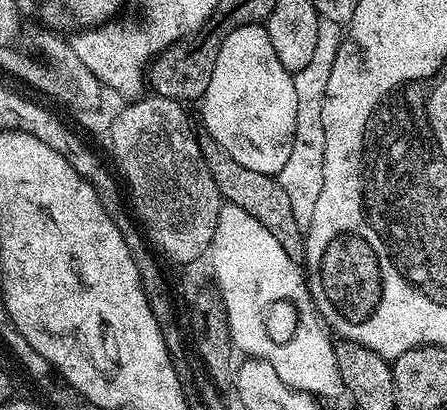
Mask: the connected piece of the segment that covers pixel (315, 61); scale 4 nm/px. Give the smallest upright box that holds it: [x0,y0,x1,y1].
[277,19,344,230]

